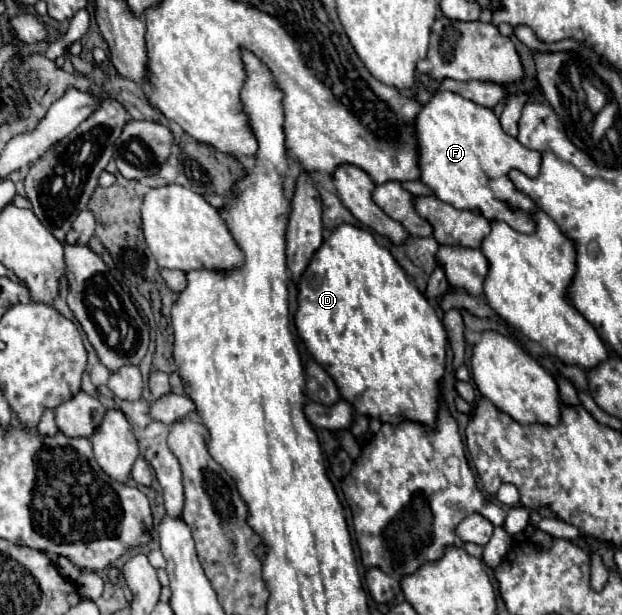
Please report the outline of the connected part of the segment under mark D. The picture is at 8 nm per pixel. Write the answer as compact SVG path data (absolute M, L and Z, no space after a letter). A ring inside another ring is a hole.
M351 224L333 228L301 274L297 290L295 328L299 338L311 356L331 374L341 396L351 402L359 414L391 424L403 420L435 424L435 408L439 408L441 394L439 384L445 374L447 332L435 308L407 278L391 252L377 244L369 230Z

